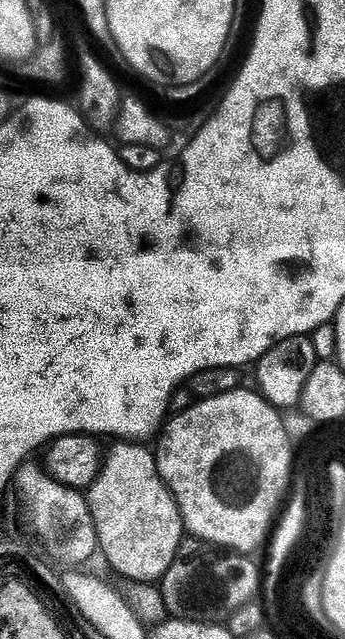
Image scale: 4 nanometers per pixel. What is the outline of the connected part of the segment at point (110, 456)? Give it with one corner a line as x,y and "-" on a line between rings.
118,441
111,451
105,452
102,469
96,481
88,489
91,516
98,534
100,555
110,562
110,567
118,575
130,579
131,584
157,584
168,573
178,550
184,545
182,514
176,505
174,495
166,488
166,482
158,472
155,452
138,441

